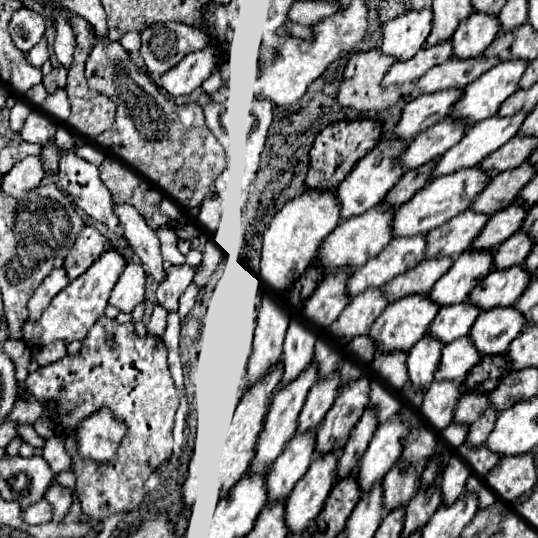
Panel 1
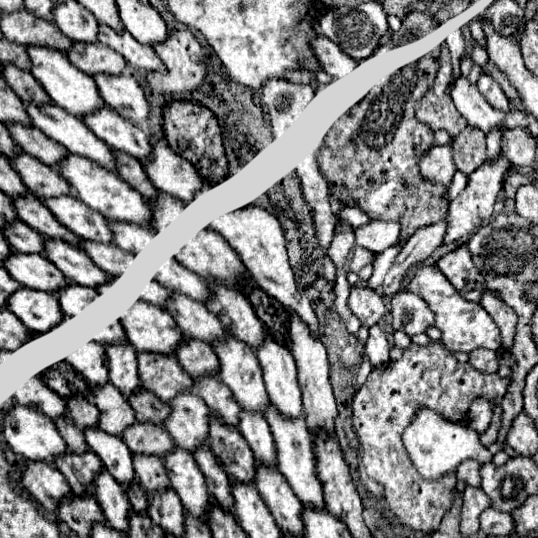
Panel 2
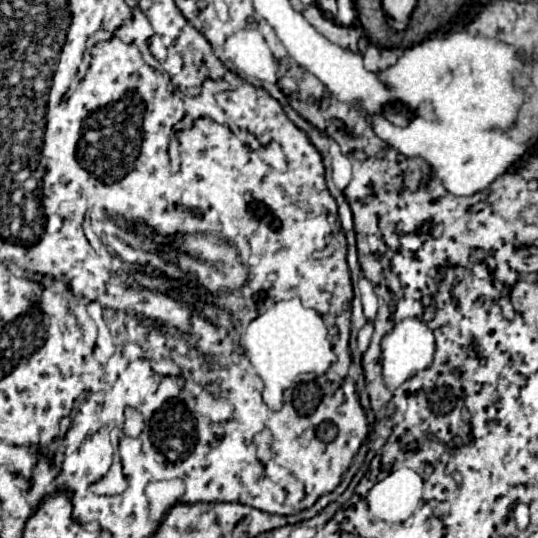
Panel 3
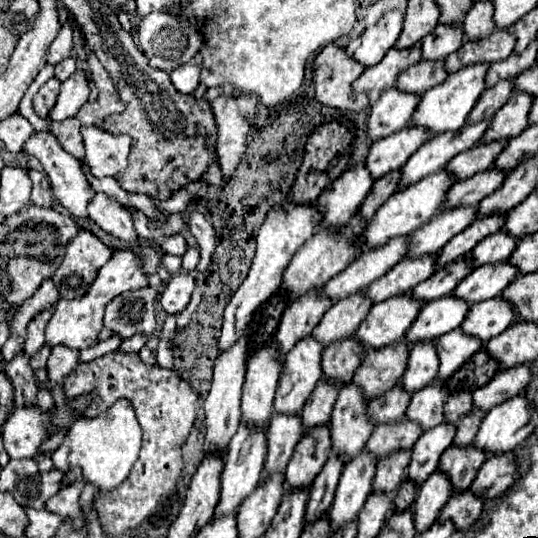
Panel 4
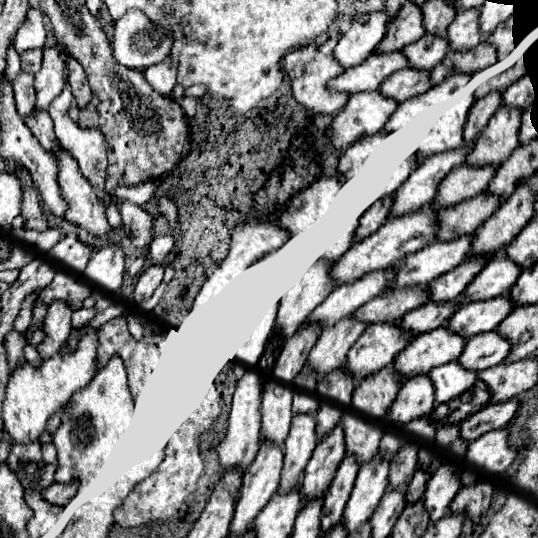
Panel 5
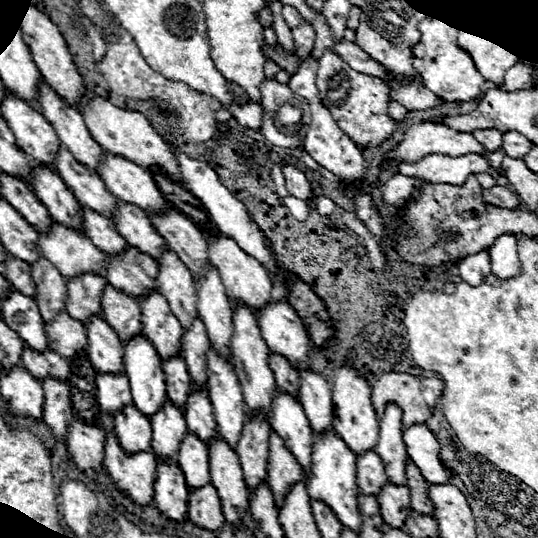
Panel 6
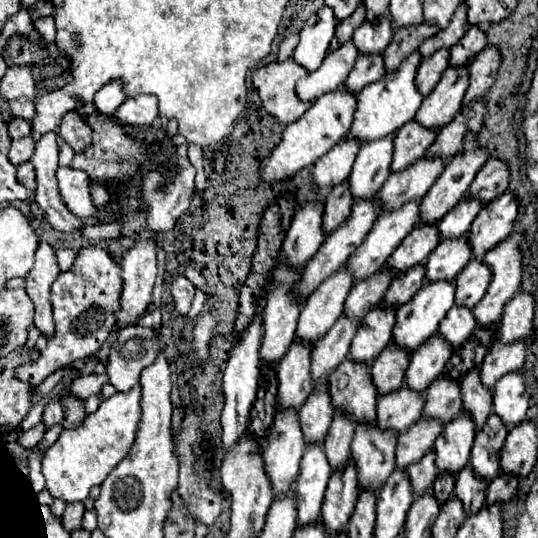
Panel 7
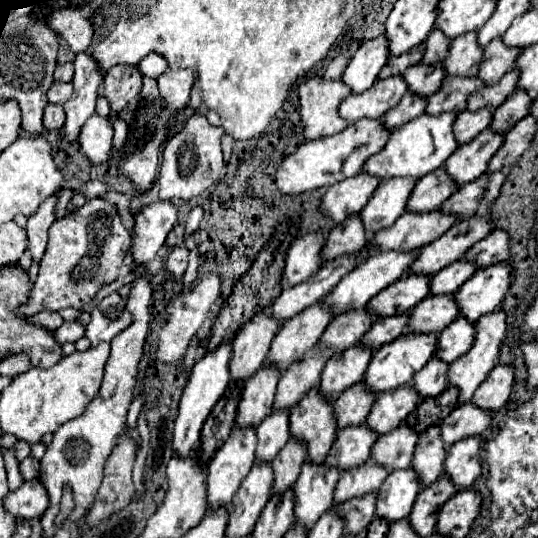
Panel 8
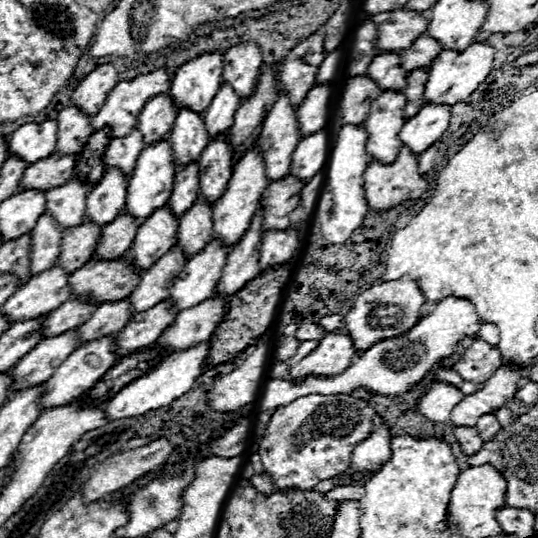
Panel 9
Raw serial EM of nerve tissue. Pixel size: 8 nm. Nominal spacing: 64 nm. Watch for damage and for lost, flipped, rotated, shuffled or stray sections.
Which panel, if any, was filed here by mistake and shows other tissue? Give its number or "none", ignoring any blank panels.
3

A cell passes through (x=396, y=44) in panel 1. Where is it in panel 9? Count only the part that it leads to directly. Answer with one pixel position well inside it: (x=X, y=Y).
(x=418, y=132)

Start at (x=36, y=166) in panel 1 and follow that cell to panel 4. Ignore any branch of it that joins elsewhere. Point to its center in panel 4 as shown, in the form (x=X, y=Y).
(x=15, y=188)

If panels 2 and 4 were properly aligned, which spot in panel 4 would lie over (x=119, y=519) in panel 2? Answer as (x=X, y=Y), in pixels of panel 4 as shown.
(x=429, y=507)

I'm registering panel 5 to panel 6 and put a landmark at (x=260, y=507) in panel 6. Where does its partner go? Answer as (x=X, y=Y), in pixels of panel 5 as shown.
(x=497, y=196)

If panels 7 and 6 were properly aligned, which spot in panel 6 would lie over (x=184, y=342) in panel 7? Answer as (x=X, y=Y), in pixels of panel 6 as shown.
(x=264, y=157)

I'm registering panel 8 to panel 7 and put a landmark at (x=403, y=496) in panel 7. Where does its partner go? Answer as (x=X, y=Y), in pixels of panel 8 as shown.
(x=341, y=523)

